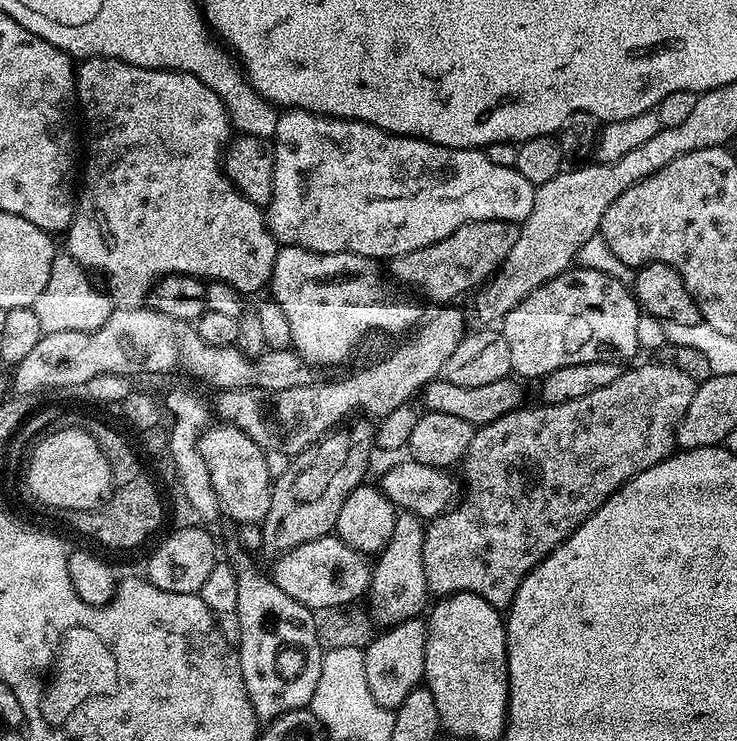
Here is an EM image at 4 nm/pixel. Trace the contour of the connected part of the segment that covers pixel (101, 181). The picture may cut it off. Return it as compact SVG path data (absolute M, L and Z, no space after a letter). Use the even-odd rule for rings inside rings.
M89 56L81 59L76 68L74 100L78 108L80 104L80 112L84 115L84 124L88 127L88 141L82 144L84 177L81 180L79 177L78 180L78 195L75 197L76 212L66 230L66 237L68 236L66 251L69 256L78 261L81 268L85 270L93 268L108 279L106 291L116 308L141 307L152 286L164 276L191 276L203 278L208 282L220 281L236 288L240 294L256 292L263 284L265 287L269 283L272 267L276 261L278 242L268 230L265 213L247 200L243 191L228 179L222 167L222 153L234 129L232 121L228 119L227 108L218 98L218 94L214 94L214 90L210 90L198 78L185 72L175 72L169 68L143 68L105 56Z

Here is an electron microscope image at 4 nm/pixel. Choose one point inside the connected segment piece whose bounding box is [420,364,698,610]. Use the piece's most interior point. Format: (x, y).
(534, 475)

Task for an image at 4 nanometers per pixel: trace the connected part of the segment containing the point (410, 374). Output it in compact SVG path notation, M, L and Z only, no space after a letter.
M450 304L437 307L434 310L436 312L417 327L412 334L414 336L386 360L346 378L326 384L309 382L270 395L261 389L223 389L217 393L216 404L214 400L215 413L217 410L217 417L221 421L235 425L265 451L286 453L289 456L304 452L328 432L356 415L384 419L386 414L409 403L415 392L416 396L418 391L441 375L446 360L466 334L466 314L456 307Z

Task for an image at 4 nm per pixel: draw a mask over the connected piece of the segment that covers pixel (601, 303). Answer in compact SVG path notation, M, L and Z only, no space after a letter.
M573 267L570 274L556 276L550 282L538 286L504 316L502 335L506 350L509 351L512 372L520 378L525 378L524 376L543 378L562 366L574 366L616 354L612 352L621 352L624 356L637 355L638 318L641 314L642 309L636 303L629 285L598 270Z

